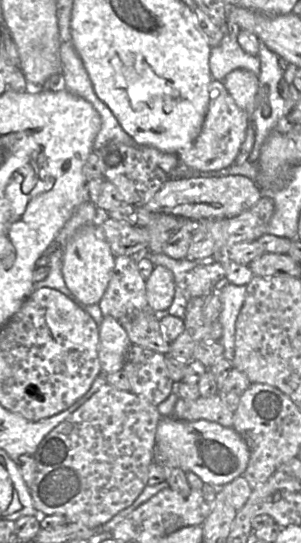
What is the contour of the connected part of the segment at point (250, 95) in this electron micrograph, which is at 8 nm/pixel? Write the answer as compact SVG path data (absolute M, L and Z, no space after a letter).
M235 69L226 75L222 83L237 106L251 115L260 87L258 76L245 69Z

